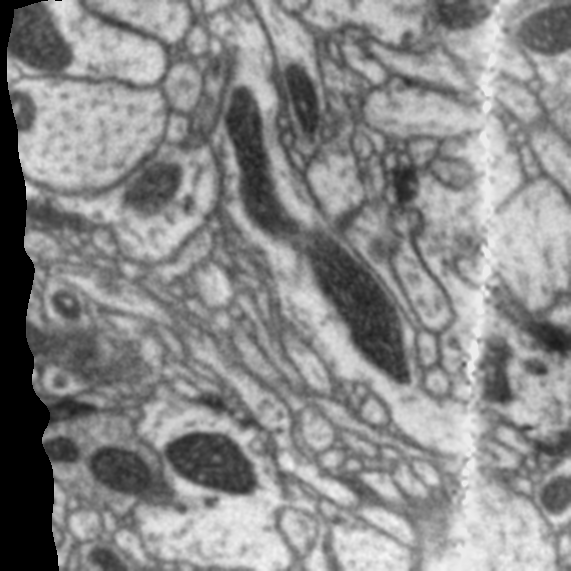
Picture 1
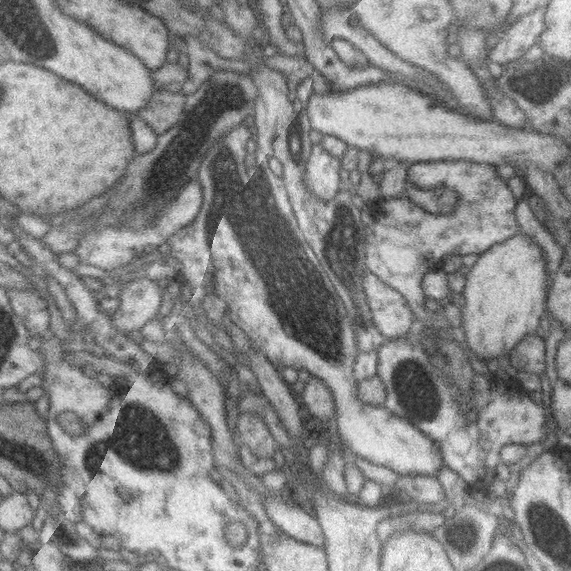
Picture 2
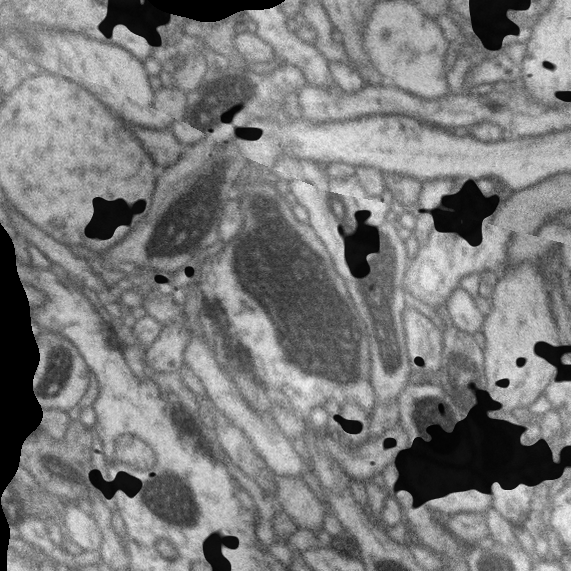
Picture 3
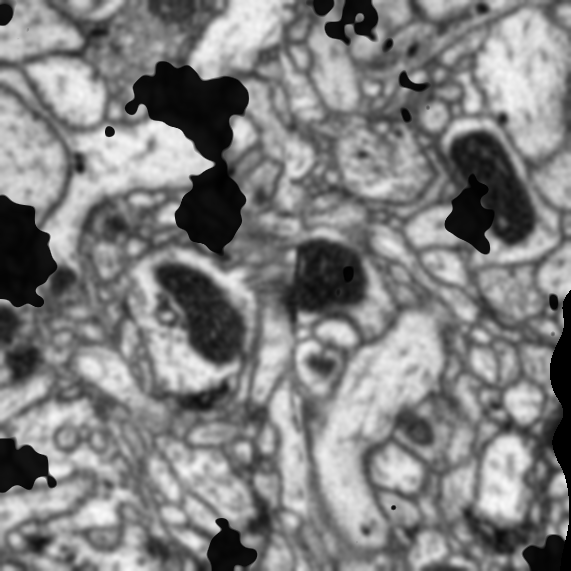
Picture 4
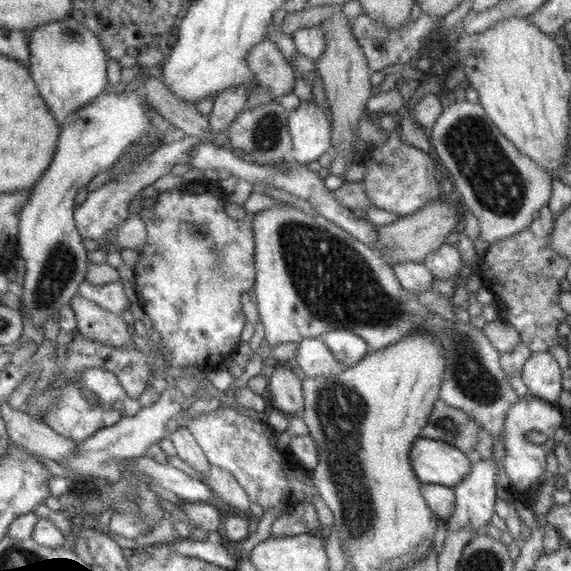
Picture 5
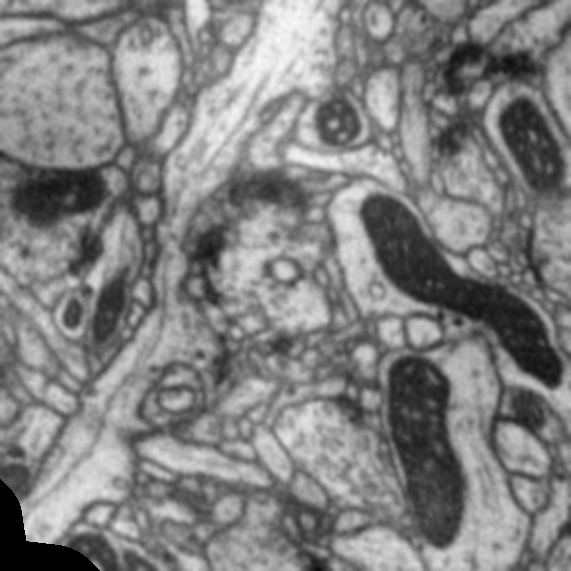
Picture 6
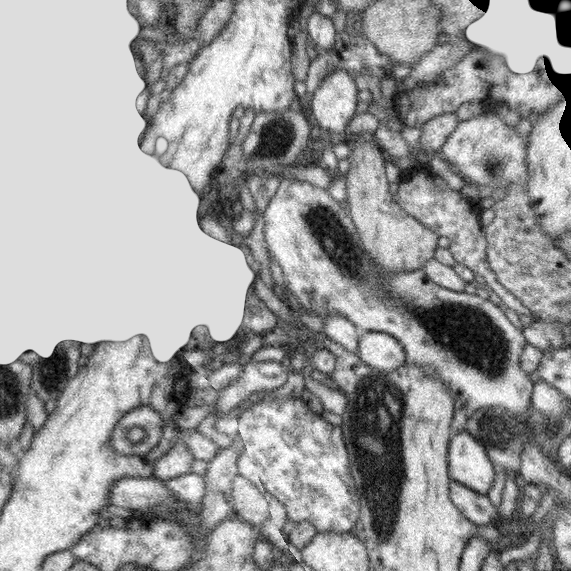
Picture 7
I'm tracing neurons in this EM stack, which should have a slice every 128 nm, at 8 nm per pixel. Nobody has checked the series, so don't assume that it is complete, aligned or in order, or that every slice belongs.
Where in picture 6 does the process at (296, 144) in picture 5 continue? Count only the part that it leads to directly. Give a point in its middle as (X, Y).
(382, 93)

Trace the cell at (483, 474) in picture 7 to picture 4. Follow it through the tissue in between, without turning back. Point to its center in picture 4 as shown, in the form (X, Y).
(392, 468)

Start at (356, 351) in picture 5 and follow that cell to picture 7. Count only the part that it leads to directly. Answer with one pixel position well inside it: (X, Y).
(380, 351)

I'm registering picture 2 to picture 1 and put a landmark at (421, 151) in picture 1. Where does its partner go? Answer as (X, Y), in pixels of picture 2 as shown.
(403, 165)

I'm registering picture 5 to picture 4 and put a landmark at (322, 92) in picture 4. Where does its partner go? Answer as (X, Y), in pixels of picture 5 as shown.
(328, 74)

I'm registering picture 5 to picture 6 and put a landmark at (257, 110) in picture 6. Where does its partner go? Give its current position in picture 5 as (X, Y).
(187, 122)

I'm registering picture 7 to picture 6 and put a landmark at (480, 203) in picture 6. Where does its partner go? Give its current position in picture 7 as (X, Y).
(435, 217)

